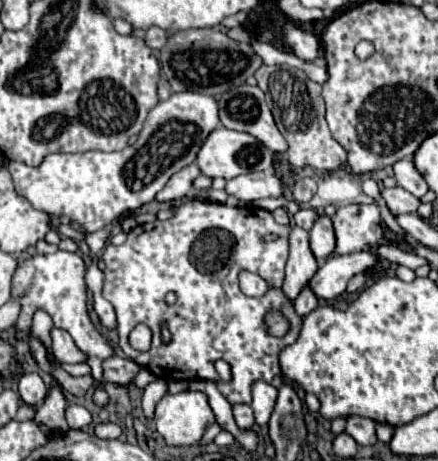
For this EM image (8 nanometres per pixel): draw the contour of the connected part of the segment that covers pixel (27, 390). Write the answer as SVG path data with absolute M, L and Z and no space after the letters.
M26 372L20 376L18 380L18 392L20 392L20 398L30 404L30 406L42 406L46 394L48 394L48 388L46 384L42 382L40 374L36 372Z

